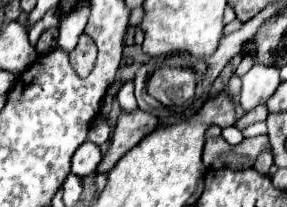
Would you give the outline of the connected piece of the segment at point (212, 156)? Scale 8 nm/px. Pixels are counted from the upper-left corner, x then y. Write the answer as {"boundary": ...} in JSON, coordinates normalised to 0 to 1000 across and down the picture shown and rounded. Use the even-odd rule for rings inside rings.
{"boundary":[[[770,657],[763,667],[721,667],[714,725],[707,725],[707,792],[721,812],[882,812],[902,734],[916,705],[937,696],[930,657],[861,667],[826,705],[798,705]]]}

